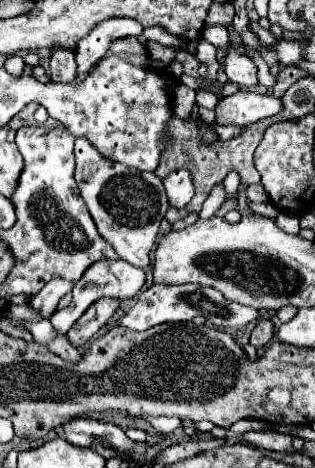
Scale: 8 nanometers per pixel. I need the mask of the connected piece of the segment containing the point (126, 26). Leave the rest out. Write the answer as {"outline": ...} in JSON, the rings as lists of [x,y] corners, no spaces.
{"outline":[[[110,17],[98,23],[86,37],[78,41],[78,47],[76,47],[78,81],[76,83],[84,81],[94,61],[100,61],[108,53],[112,41],[124,39],[124,37],[140,37],[142,31],[144,27],[130,17]]]}

